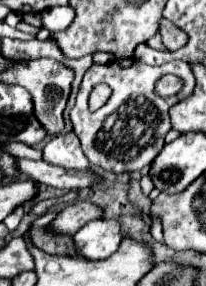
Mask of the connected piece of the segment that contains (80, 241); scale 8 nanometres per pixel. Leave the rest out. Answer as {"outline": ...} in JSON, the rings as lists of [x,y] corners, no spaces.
{"outline":[[[100,218],[84,224],[72,238],[76,256],[88,260],[102,260],[118,250],[122,234],[120,234],[120,224],[116,220]]]}

